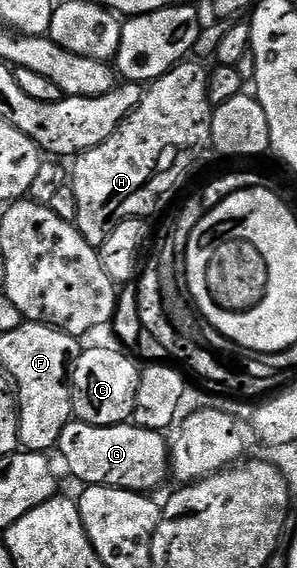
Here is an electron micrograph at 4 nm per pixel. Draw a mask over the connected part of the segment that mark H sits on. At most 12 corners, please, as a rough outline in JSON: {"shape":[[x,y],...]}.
{"shape":[[210,73],[149,82],[73,162],[76,224],[100,247],[149,218],[210,145]]}

